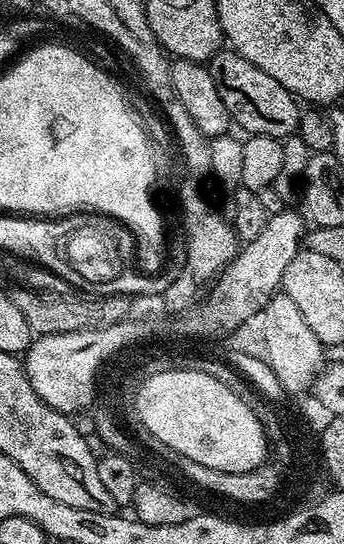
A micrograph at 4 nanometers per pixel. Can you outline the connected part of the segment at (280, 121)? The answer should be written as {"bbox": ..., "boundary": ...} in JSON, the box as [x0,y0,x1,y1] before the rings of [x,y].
{"bbox":[208,50,300,140],"boundary":[[[219,50],[210,61],[208,67],[212,74],[212,82],[216,82],[216,90],[224,106],[228,106],[228,114],[235,125],[243,128],[243,133],[252,136],[271,136],[282,140],[292,136],[298,130],[300,104],[296,97],[276,78],[264,74],[260,66],[252,66],[248,58],[244,58],[233,50]]]}

